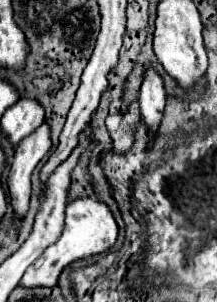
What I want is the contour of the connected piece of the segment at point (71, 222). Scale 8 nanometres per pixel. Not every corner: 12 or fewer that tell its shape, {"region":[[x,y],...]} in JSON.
{"region":[[95,196],[67,202],[65,230],[25,270],[55,286],[65,266],[109,252],[117,222]]}

